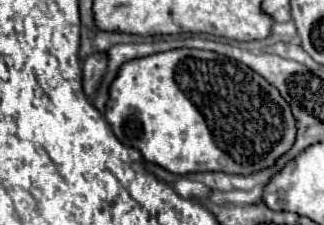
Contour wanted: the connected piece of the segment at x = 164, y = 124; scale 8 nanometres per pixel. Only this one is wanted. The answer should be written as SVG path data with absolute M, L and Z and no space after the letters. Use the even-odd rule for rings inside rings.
M176 48L124 62L110 84L104 116L122 144L138 148L148 162L172 174L206 170L252 174L272 166L274 160L294 144L294 118L290 116L286 100L278 96L278 90L266 84L266 80L246 64L208 50Z

